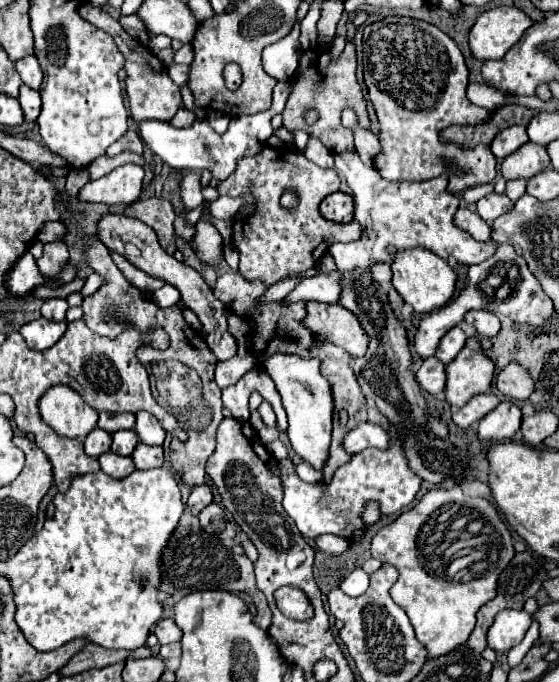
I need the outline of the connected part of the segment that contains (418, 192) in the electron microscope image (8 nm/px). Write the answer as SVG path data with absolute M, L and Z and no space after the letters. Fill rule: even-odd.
M357 152L335 154L335 168L347 180L355 200L355 220L361 224L363 234L357 242L349 244L332 244L329 253L335 258L335 270L327 274L317 274L311 278L311 284L299 284L285 300L317 300L327 304L337 304L341 296L341 280L347 272L365 270L369 272L371 266L385 262L391 264L399 250L407 248L427 248L435 252L439 258L449 260L455 258L459 264L471 266L487 260L495 254L497 242L477 242L471 234L463 232L455 226L455 212L459 208L459 198L447 190L447 174L427 180L427 182L389 182L375 172L375 168L367 168L361 164ZM353 248L363 248L361 252L353 252ZM375 250L385 250L387 254L375 254Z

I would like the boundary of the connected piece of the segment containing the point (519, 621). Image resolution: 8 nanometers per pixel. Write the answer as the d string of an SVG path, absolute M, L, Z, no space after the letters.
M525 610L499 612L495 616L491 630L487 632L489 648L493 648L495 652L509 652L523 640L529 626L531 626L531 614L527 614Z

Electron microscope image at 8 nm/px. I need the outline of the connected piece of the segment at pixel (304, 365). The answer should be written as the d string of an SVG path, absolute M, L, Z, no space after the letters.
M271 356L263 360L265 372L277 384L277 390L283 398L283 406L289 418L287 436L291 440L297 456L323 472L331 443L331 414L333 414L333 398L327 380L319 374L319 360L303 360L299 356Z

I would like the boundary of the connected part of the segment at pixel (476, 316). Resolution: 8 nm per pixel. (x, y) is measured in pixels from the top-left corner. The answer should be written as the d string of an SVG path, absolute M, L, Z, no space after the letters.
M471 310L465 316L465 322L473 324L477 328L479 336L487 336L487 338L497 336L497 332L501 330L499 318L495 314L491 314L491 312L483 312L483 310Z

